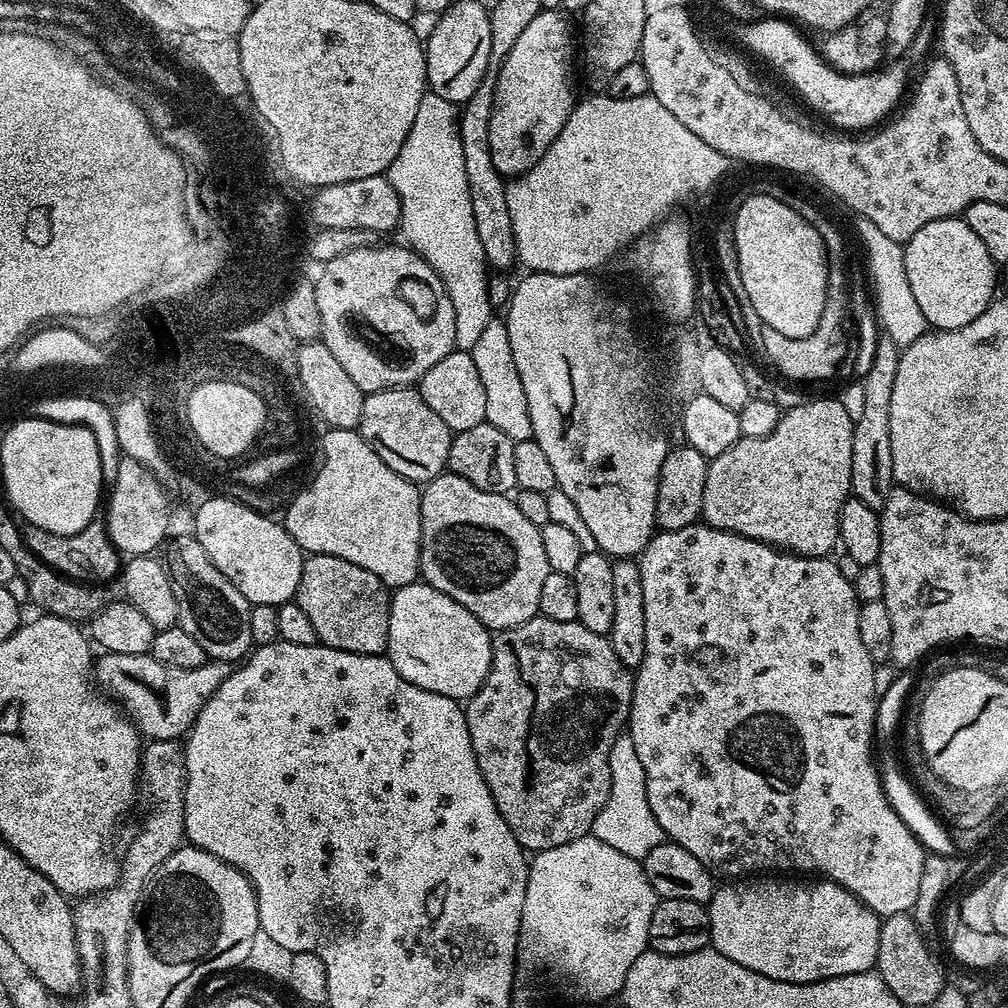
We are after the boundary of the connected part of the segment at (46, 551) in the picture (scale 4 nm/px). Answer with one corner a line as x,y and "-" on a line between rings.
103,519
90,521
85,528
78,530
78,534
50,534
50,530
42,530
33,524
28,524
23,533
28,549
43,564
70,580
90,584
111,582
117,579
122,571
122,554
114,546
108,533
108,525

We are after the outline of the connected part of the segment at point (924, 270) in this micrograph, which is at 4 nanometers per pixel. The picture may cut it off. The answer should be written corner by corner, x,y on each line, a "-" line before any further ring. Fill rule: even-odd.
963,218
932,220
903,247
911,292
933,329
961,328
988,309
998,283
998,265

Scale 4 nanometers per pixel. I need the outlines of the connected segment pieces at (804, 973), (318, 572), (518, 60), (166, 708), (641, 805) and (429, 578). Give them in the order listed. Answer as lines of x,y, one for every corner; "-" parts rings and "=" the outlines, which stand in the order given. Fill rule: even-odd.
760,874
755,878
736,878
731,882
715,889
712,899
708,901
706,907
710,918
710,930
712,931
711,947
717,948
730,962
738,962
738,966
746,966
746,970
754,970
758,974
766,974
766,978
774,978
778,982
790,982
791,984
813,984
819,980
829,980
838,978
846,974
862,974
871,972
876,967
878,958
878,934
880,933
881,917
876,915
874,910
870,910
860,899
850,890
846,890
841,884
835,884
833,880
827,878
816,878
813,884
799,884
796,880
779,880
776,874
=
312,554
302,566
302,578
294,603
310,617
316,639
328,648
343,652
379,656
388,651
390,630
390,589
370,570
346,562
346,558
334,558
330,554
=
540,11
504,59
489,122
490,154
505,178
524,175
546,154
570,118
572,100
572,32
564,12
=
104,652
101,657
94,664
95,683
119,703
141,737
153,740
180,740
230,671
223,660
209,659
208,663
194,670
178,670
168,668
150,654
139,656
=
622,734
614,742
614,750
610,752
610,798
606,798
606,806
602,806
598,818
594,818
591,835
641,862
654,846
665,843
662,826
658,826
658,818
654,818
654,810
650,810
650,798
646,798
646,770
642,770
631,735
=
445,471
443,474
436,476
433,480
429,480
423,485
420,493
420,517
422,518
420,576
423,583
430,585
434,590
438,590
450,598
454,598
454,602
458,602
466,610
470,610
470,614
474,614
474,618
478,618
478,622
482,622
485,628
491,630
493,633
505,632
506,629
513,628
514,626
522,626
522,622
533,620
538,615
540,610
538,598
542,594
542,585
545,584
546,574
550,569
546,562
544,547
542,547
540,529
534,526
534,522
529,522
524,517
522,510
518,510
515,499
509,498
507,495
499,492
478,490
478,486
466,482
466,478
455,476
452,472

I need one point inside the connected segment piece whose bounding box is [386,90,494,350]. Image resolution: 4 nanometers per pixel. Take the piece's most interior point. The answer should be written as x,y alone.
429,175

